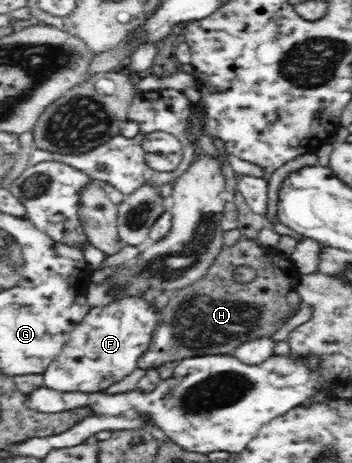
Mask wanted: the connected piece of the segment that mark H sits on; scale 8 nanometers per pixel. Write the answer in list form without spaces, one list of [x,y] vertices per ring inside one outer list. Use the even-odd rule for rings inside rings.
[[[241,235],[235,246],[224,246],[203,277],[168,293],[169,301],[159,310],[160,317],[150,340],[151,346],[136,366],[146,370],[192,355],[231,355],[244,342],[273,335],[293,316],[293,312],[299,310],[299,306],[290,306],[287,299],[298,279],[298,270],[279,250],[263,248],[258,240]],[[237,266],[253,268],[256,278],[250,283],[237,283],[232,277]]]

